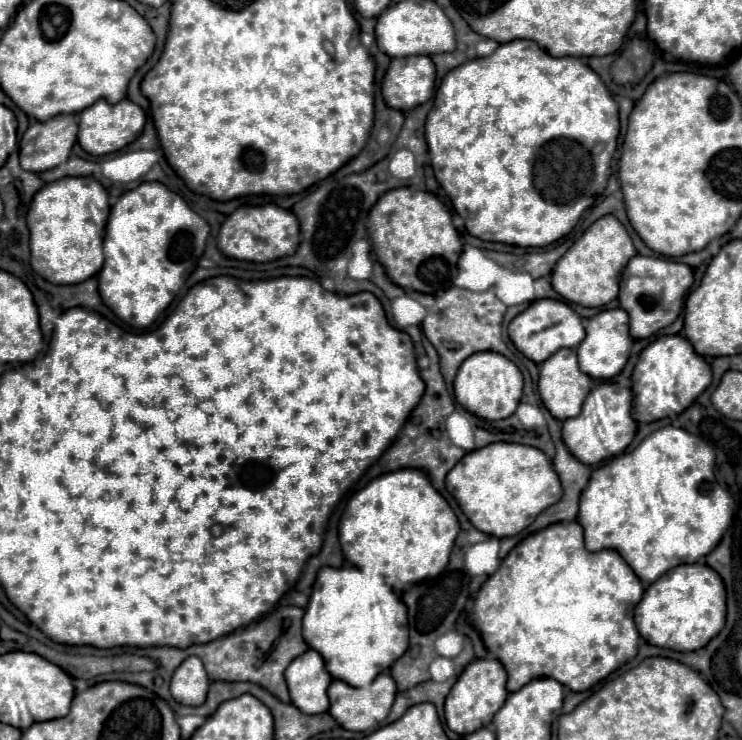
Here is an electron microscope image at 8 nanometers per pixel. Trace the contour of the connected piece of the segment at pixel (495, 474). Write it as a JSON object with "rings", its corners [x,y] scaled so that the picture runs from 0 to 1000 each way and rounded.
{"rings":[[[666,597],[631,611],[604,638],[601,662],[615,673],[636,711],[666,727],[701,722],[730,689],[749,681],[757,668],[755,649],[730,608],[685,597]]]}

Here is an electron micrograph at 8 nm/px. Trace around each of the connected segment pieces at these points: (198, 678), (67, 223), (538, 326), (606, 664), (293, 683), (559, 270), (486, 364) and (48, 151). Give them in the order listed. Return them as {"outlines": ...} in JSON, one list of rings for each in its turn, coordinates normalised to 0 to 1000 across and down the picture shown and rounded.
{"outlines":[[[[253,886],[235,908],[229,919],[232,943],[248,954],[270,954],[278,946],[283,919],[275,908],[272,892],[267,886]]],[[[92,238],[62,249],[49,259],[38,284],[43,362],[70,384],[108,384],[129,373],[140,357],[137,324],[146,286],[146,259],[121,238]]],[[[722,405],[706,422],[701,422],[685,441],[693,468],[717,489],[730,492],[755,470],[776,470],[787,459],[787,441],[782,427],[755,405]]],[[[752,705],[744,711],[736,711],[728,719],[714,722],[712,727],[706,727],[674,762],[674,768],[647,792],[636,822],[631,827],[631,843],[647,854],[652,873],[658,876],[658,881],[677,895],[677,900],[685,908],[685,935],[695,935],[701,932],[706,924],[712,924],[720,916],[747,916],[752,919],[757,927],[774,932],[774,935],[787,935],[795,932],[798,927],[803,927],[809,919],[814,919],[819,911],[825,911],[827,905],[833,905],[838,897],[844,897],[849,889],[857,886],[860,881],[860,851],[854,846],[854,835],[852,835],[852,824],[857,819],[857,814],[863,814],[868,803],[868,795],[863,789],[863,784],[857,781],[857,776],[852,773],[852,768],[836,754],[836,749],[830,749],[830,743],[809,743],[809,746],[792,746],[787,741],[787,727],[784,727],[784,711],[779,705]]],[[[412,878],[391,895],[383,908],[394,951],[410,965],[434,965],[442,959],[442,927],[447,914],[437,903],[437,892],[426,878]]],[[[814,292],[803,297],[749,354],[744,368],[744,389],[763,408],[774,408],[790,416],[814,414],[833,400],[836,370],[852,346],[857,346],[857,335],[844,308],[833,300],[830,292]]],[[[647,476],[628,484],[612,511],[612,535],[623,551],[652,568],[677,568],[693,559],[704,535],[704,503],[693,489],[668,476]]],[[[81,154],[65,165],[43,165],[27,189],[27,224],[59,232],[92,216],[102,192],[105,168],[97,154]]]]}

